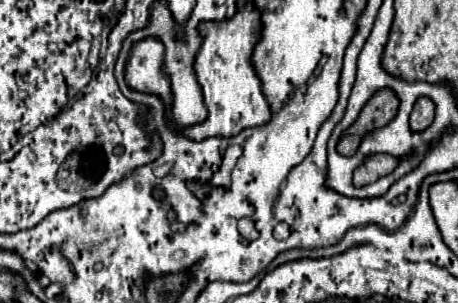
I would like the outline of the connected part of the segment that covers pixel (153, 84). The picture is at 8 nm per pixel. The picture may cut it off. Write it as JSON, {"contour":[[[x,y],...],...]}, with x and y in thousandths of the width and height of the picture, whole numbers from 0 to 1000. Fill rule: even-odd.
{"contour":[[[341,129],[306,135],[288,155],[288,182],[275,215],[275,274],[297,300],[341,307],[362,347],[371,347],[371,267],[354,241],[358,149]]]}

